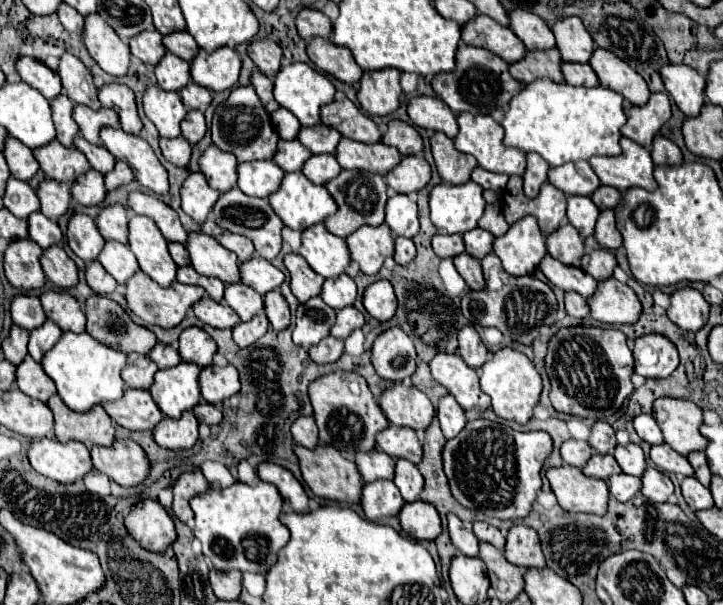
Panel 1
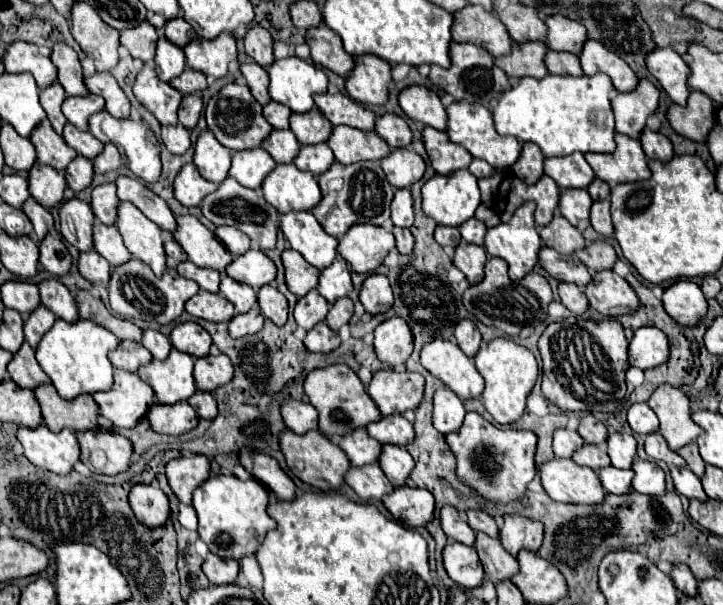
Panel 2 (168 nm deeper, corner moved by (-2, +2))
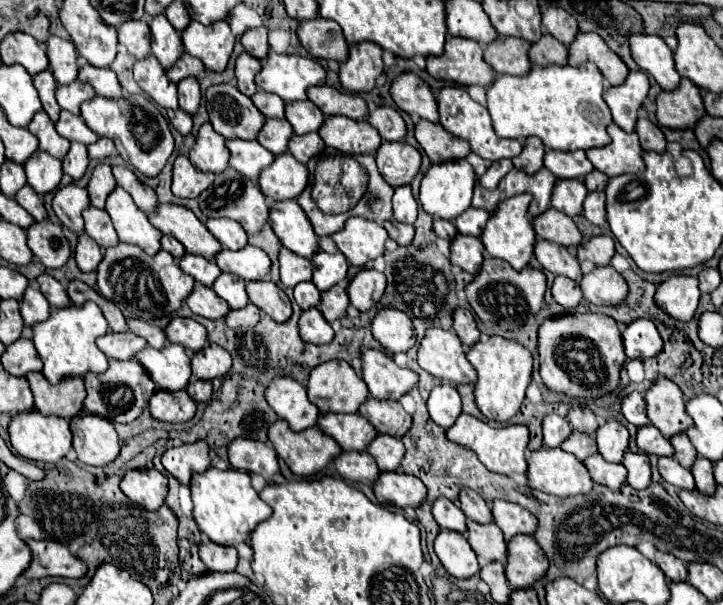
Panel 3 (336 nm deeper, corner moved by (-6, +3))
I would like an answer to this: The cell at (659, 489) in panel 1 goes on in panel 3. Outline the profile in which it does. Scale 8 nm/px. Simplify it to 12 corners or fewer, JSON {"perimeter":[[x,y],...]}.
{"perimeter":[[626,451],[622,465],[634,489],[648,487],[648,455]]}

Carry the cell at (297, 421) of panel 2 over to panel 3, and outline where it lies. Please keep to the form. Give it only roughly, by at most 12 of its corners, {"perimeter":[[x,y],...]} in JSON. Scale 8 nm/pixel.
{"perimeter":[[292,377],[272,379],[264,395],[290,429],[316,425],[318,407]]}

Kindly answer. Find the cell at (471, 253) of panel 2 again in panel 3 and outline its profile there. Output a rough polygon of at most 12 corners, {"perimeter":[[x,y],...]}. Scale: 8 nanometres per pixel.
{"perimeter":[[458,233],[450,245],[450,263],[478,275],[484,245]]}

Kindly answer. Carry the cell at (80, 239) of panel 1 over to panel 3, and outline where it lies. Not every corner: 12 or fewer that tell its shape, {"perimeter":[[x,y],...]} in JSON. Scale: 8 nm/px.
{"perimeter":[[76,183],[60,187],[52,209],[60,223],[78,235],[88,191]]}

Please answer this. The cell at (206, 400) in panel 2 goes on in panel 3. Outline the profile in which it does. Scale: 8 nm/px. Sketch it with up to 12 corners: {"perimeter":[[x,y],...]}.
{"perimeter":[[190,379],[186,391],[196,403],[208,403],[212,383]]}

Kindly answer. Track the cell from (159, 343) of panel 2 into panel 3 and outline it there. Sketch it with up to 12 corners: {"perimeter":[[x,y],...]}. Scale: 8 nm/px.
{"perimeter":[[128,319],[128,329],[144,337],[154,349],[162,349],[168,341],[162,329]]}

